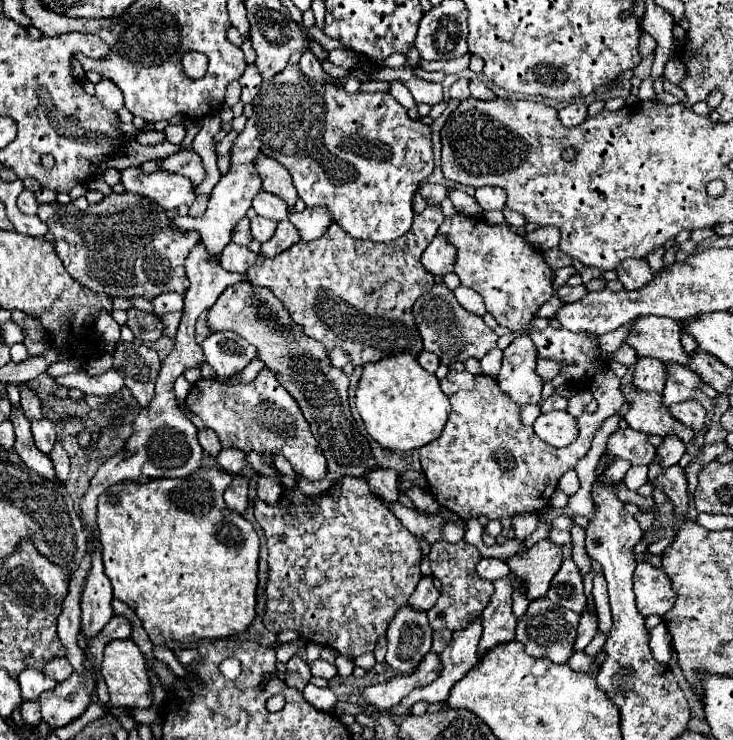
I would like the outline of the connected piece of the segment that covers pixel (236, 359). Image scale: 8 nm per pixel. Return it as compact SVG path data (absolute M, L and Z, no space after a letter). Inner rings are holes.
M232 331L212 333L202 343L206 361L220 377L234 377L256 359L256 347Z

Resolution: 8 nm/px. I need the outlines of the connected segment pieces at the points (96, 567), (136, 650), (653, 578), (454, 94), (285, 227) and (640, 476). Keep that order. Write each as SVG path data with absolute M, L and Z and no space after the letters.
M96 549L92 553L92 569L88 573L88 579L84 583L82 591L82 627L86 639L96 637L102 627L112 619L112 585L110 579L104 573L102 555Z
M132 639L110 641L104 649L104 659L100 665L100 673L110 691L110 703L114 707L140 707L146 709L152 703L152 685L148 679L148 671L144 671L144 653Z
M642 561L634 569L634 595L640 615L664 615L676 601L676 595L670 587L670 579L662 569L652 567Z
M458 79L456 83L452 83L450 87L450 97L452 99L458 99L458 101L464 101L464 99L470 99L470 89L468 89L468 79Z
M284 219L278 223L278 231L274 233L274 237L270 241L262 243L260 255L262 257L274 257L280 251L286 251L288 247L292 247L294 243L298 243L298 231L288 219Z
M630 467L630 471L628 471L628 473L624 475L624 479L622 479L622 483L624 483L628 489L632 489L632 491L636 491L638 487L642 487L644 481L646 481L644 467Z

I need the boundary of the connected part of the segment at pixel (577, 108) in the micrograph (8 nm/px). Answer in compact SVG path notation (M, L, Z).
M578 101L578 103L572 103L572 105L566 105L564 109L558 111L560 115L560 121L564 127L578 127L582 125L586 119L588 119L588 111L586 111L586 103Z

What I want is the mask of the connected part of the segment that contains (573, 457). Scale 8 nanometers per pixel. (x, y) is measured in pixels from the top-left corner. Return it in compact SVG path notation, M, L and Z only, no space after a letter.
M602 369L590 383L598 411L582 413L578 417L578 439L570 447L554 449L544 443L532 427L522 425L520 407L500 391L496 379L472 375L468 371L450 371L440 383L450 399L452 411L442 435L420 447L420 461L428 489L442 507L462 519L480 515L488 519L500 517L508 537L512 537L510 517L546 509L556 491L558 479L588 453L600 423L610 415L616 415L624 405L620 379L612 371Z

